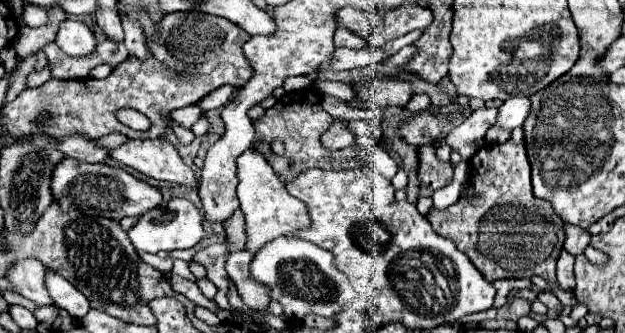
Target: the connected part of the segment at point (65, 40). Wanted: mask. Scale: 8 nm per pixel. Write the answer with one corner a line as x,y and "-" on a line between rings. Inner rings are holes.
65,19
61,25
59,25
59,31
57,31
57,37
55,37
55,43
69,55
73,57
81,57
81,55
89,55
97,41
91,33
91,29
81,23
81,21
71,21
71,19

